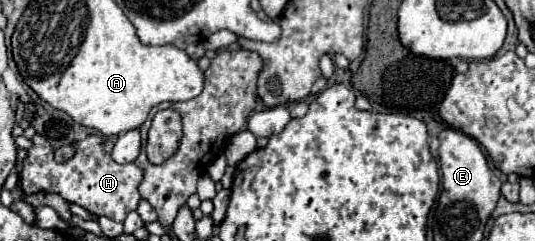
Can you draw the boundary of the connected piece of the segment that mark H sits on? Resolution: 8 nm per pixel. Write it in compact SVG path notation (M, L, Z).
M36 135L32 139L32 149L28 149L28 157L24 159L24 169L20 175L20 185L24 193L38 193L38 191L50 191L60 193L68 203L78 203L86 211L94 215L106 215L114 221L124 221L130 211L138 207L142 201L142 195L138 193L138 185L142 181L142 169L134 163L116 163L110 157L112 141L104 135L88 135L74 143L76 153L66 163L56 163L52 155L50 143Z

